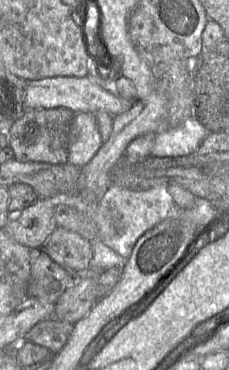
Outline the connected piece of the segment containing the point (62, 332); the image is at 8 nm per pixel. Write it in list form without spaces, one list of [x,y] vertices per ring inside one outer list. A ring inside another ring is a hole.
[[[51,318],[36,324],[23,340],[46,347],[52,354],[56,354],[66,345],[72,329],[72,324]]]

